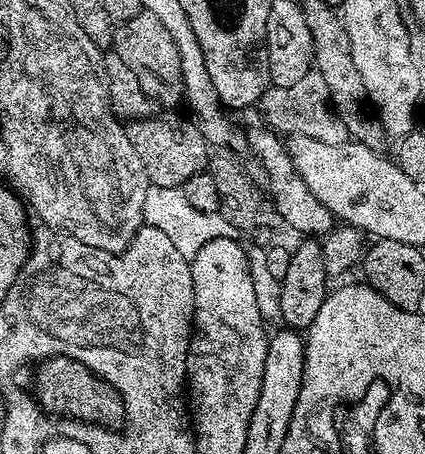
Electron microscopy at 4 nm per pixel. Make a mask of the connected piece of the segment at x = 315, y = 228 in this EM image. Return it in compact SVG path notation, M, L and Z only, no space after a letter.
M262 128L253 130L251 134L248 132L245 141L249 146L249 153L251 149L252 155L259 160L259 165L267 176L267 193L271 196L276 211L287 220L289 228L303 233L299 235L322 235L334 229L337 224L336 218L317 199L317 195L313 195L313 191L305 187L293 159L287 154L284 138L270 128Z

